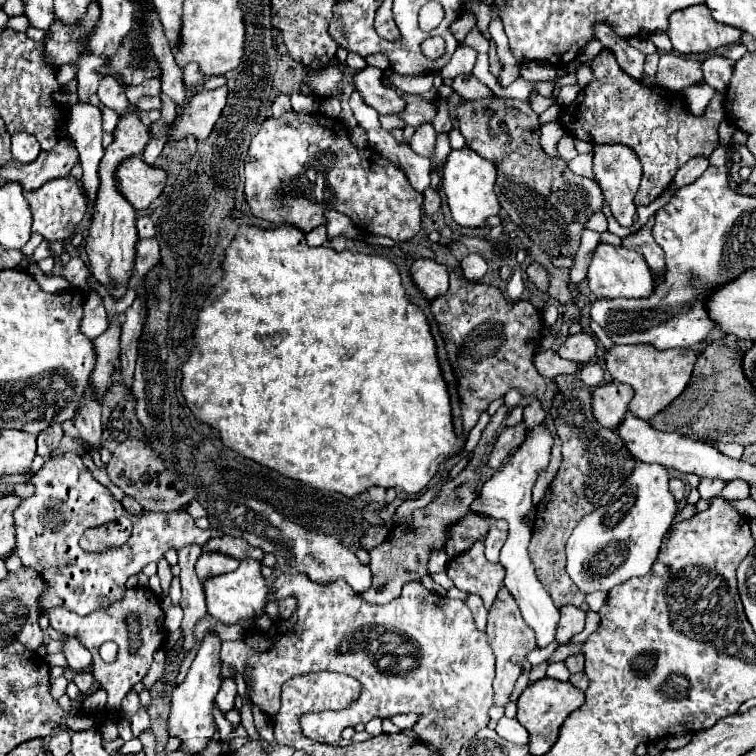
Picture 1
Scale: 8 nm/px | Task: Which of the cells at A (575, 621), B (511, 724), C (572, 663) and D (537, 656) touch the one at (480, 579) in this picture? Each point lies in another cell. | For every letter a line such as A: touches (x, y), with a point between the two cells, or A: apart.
A: apart
B: apart
C: apart
D: apart

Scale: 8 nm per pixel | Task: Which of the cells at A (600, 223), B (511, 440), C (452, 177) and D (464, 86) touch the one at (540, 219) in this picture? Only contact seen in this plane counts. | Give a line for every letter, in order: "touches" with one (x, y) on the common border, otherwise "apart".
A: touches (589, 217)
B: apart
C: touches (494, 168)
D: touches (478, 98)

